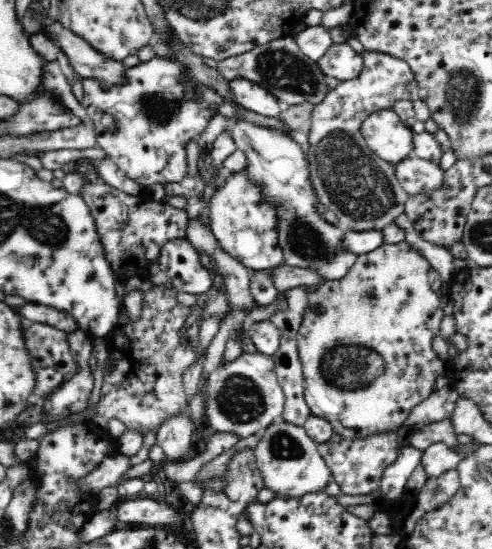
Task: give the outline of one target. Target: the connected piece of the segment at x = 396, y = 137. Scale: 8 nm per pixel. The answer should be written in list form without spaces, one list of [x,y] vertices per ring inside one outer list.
[[[392,109],[373,112],[360,126],[361,139],[379,157],[395,165],[413,155],[413,129],[408,128]]]

